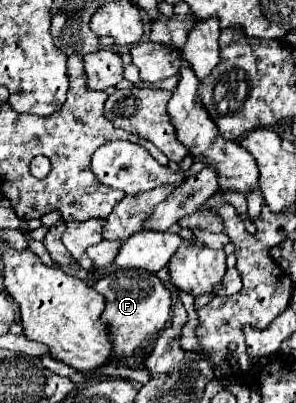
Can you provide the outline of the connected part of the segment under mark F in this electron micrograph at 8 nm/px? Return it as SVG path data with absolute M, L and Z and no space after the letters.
M115 270L101 278L93 288L105 296L105 312L101 318L109 330L113 346L111 360L121 362L135 356L137 350L149 346L155 336L159 336L171 318L171 292L151 272Z

